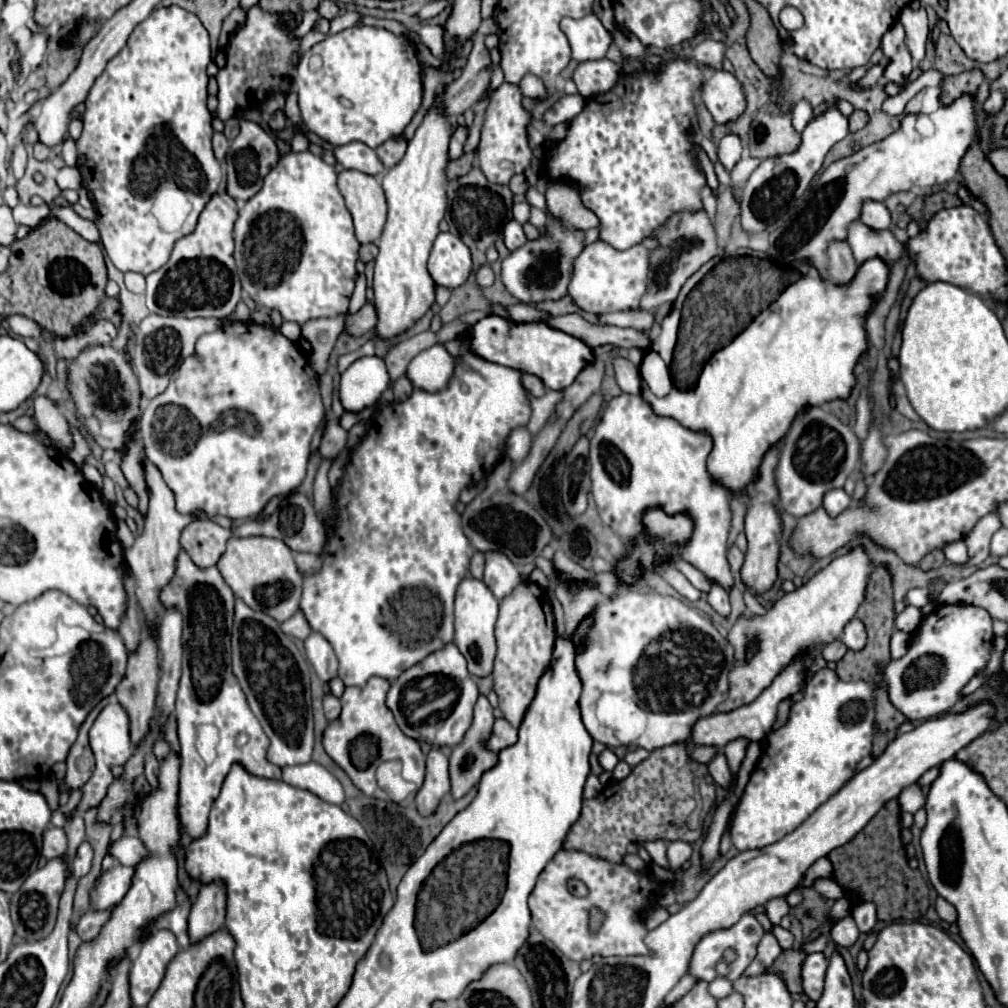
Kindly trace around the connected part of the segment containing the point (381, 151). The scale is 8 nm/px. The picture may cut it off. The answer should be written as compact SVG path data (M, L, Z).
M398 137L398 139L388 139L386 143L382 143L380 147L376 147L376 155L378 155L378 159L382 161L382 165L386 167L386 169L390 169L390 167L394 167L402 157L404 157L404 153L406 153L406 139L402 139L402 137Z

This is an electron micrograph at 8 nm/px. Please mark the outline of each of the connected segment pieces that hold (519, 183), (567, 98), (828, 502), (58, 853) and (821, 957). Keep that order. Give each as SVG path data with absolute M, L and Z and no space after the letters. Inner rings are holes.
M514 175L512 177L512 181L510 181L510 185L508 185L512 191L514 191L514 195L516 197L524 197L524 193L528 191L528 187L530 187L530 183L528 183L528 179L526 179L526 175Z
M564 95L548 113L544 115L546 125L556 125L573 119L584 108L586 99L582 95Z
M830 489L824 493L824 501L822 501L822 507L826 509L826 513L830 517L838 517L842 511L848 509L852 497L846 495L844 489Z
M48 827L44 831L44 847L42 847L42 855L46 859L56 859L62 857L68 849L68 837L64 833L64 829L58 827Z
M810 953L802 963L802 987L808 999L818 1001L824 991L824 975L826 975L828 959L824 953Z

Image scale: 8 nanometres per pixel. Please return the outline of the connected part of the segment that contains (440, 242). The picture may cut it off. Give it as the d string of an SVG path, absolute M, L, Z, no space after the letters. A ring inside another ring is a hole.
M438 233L428 259L428 273L434 283L456 289L468 279L470 271L470 249L466 249L466 245L462 245L462 241L452 233Z

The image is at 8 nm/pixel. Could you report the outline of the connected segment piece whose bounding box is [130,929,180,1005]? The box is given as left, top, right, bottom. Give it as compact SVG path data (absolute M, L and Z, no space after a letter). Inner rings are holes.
M156 929L144 941L140 955L130 965L130 999L134 1005L148 1005L154 989L158 989L166 965L180 951L174 933Z

